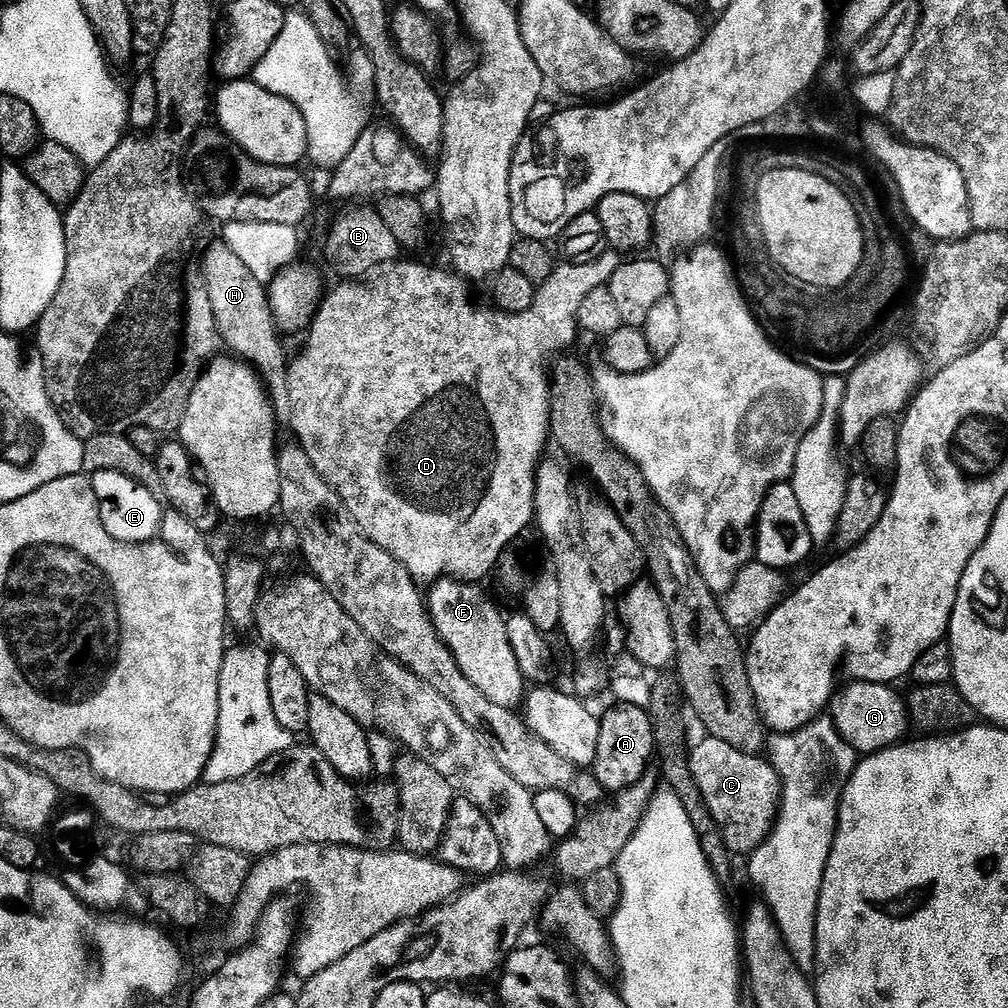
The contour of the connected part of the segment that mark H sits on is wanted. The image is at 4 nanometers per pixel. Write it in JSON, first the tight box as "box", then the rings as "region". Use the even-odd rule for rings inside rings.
{"box":[202,242,290,397],"region":[[[223,242],[210,245],[208,253],[205,256],[203,253],[202,271],[210,294],[210,310],[214,310],[216,331],[220,333],[223,347],[228,347],[232,351],[229,353],[255,366],[273,397],[287,397],[290,356],[280,345],[281,333],[272,314],[269,289],[250,274],[242,258],[238,258],[238,254],[234,254],[234,250]]]}

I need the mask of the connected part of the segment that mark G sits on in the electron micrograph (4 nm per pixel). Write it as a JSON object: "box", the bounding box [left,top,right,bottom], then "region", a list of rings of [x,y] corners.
{"box":[834,682,910,754],"region":[[[856,682],[839,693],[834,704],[836,731],[858,754],[871,754],[894,748],[907,737],[904,735],[910,729],[910,713],[905,697],[900,697],[896,690],[886,684]]]}

